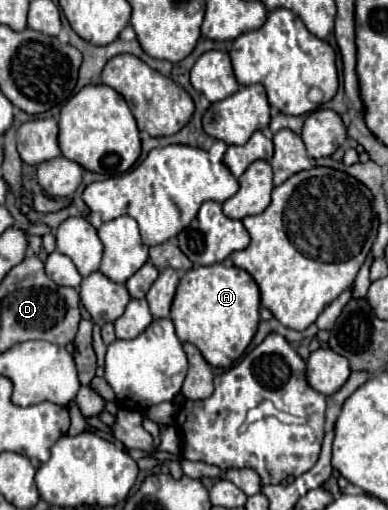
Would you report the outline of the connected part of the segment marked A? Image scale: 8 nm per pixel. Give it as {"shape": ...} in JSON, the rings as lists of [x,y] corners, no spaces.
{"shape":[[[231,264],[197,266],[187,270],[179,280],[171,304],[171,320],[177,338],[195,344],[213,368],[231,368],[243,356],[257,332],[259,306],[259,288],[245,270]]]}

